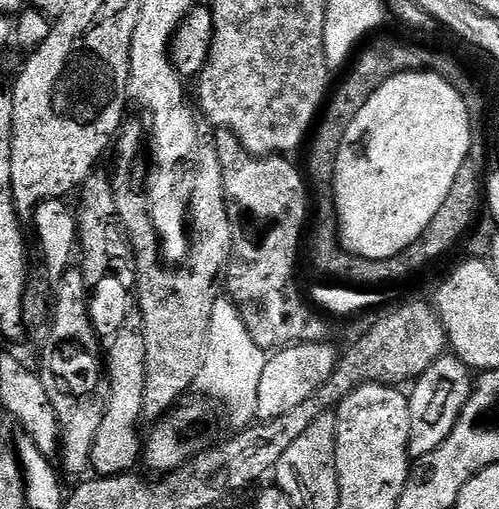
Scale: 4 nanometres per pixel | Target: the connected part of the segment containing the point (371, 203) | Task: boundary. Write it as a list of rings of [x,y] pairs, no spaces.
[[[402,71],[385,81],[361,105],[361,113],[353,117],[333,161],[335,216],[339,219],[337,238],[342,250],[373,263],[397,259],[410,252],[422,240],[433,217],[437,217],[437,209],[445,205],[445,197],[449,197],[449,189],[453,189],[453,181],[457,181],[457,173],[461,173],[461,165],[470,152],[469,109],[465,109],[461,93],[447,79],[435,71]]]

